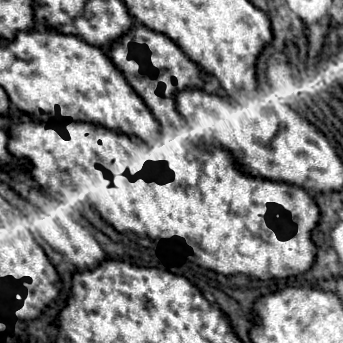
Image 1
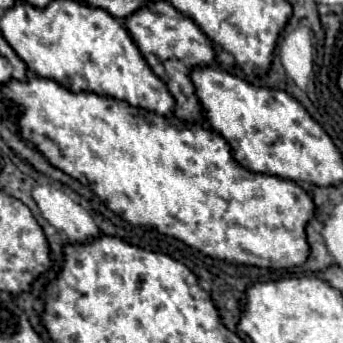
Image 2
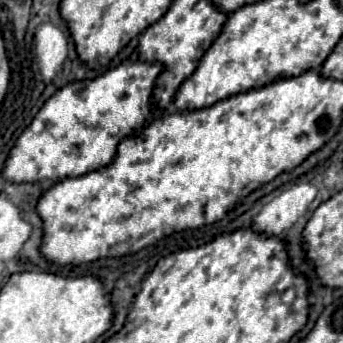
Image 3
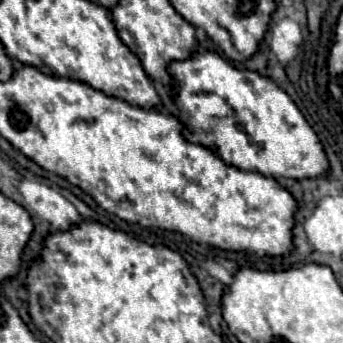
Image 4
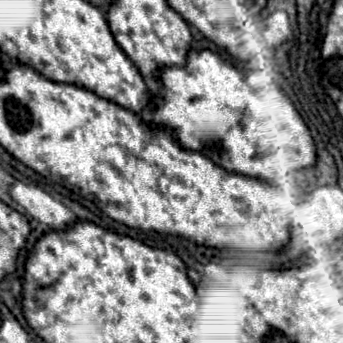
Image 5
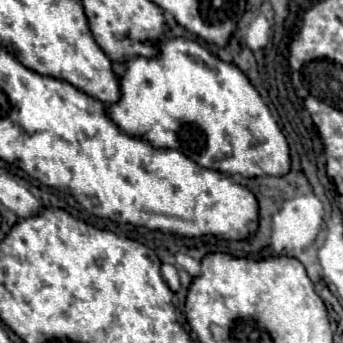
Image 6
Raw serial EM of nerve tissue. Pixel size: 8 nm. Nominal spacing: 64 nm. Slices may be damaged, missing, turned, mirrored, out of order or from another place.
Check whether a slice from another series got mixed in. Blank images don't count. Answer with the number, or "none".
none

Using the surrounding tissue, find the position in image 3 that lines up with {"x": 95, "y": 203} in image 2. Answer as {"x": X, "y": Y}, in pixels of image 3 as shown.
{"x": 247, "y": 203}

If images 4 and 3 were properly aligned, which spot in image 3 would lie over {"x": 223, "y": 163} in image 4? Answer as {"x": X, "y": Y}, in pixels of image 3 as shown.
{"x": 119, "y": 163}

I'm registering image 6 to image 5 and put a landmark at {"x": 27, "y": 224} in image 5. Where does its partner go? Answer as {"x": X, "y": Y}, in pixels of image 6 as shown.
{"x": 3, "y": 216}

